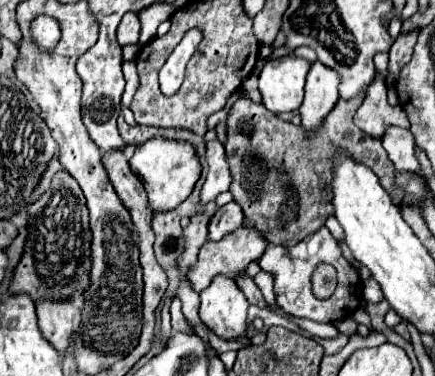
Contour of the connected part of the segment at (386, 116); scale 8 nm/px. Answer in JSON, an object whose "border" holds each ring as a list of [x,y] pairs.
{"border":[[[377,71],[371,89],[367,89],[365,101],[355,113],[355,125],[371,137],[381,137],[389,125],[410,129],[411,125],[405,110],[401,105],[397,107],[389,105],[387,91],[385,77]]]}

